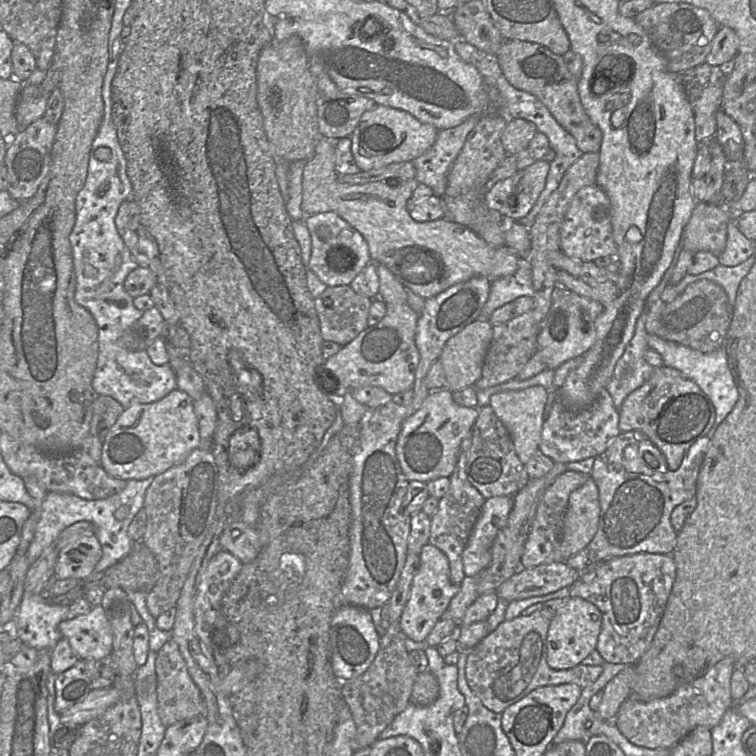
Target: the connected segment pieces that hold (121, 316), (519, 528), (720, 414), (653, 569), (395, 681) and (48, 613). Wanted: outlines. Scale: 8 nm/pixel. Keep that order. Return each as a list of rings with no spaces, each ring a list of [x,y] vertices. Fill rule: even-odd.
[[[104,106],[103,120],[92,143],[87,179],[76,197],[76,221],[69,239],[76,276],[74,298],[79,305],[92,314],[98,326],[98,360],[92,387],[99,396],[112,397],[124,409],[136,403],[156,402],[177,389],[176,373],[169,364],[155,365],[146,350],[129,351],[117,344],[121,335],[144,314],[144,311],[134,306],[134,298],[124,288],[126,277],[139,265],[119,235],[115,224],[115,217],[121,203],[130,198],[132,198],[132,185],[127,174],[127,160],[119,143],[117,130],[112,120],[111,108]],[[102,147],[111,150],[111,156],[106,161],[101,161],[96,156],[96,151]]]
[[[555,462],[553,468],[548,473],[540,478],[529,479],[526,485],[513,496],[513,508],[508,515],[505,526],[498,530],[492,546],[492,561],[490,565],[478,575],[478,596],[495,591],[505,580],[510,578],[520,569],[520,558],[523,551],[523,545],[527,538],[531,523],[536,515],[538,505],[545,491],[554,482],[556,477],[566,471],[566,464]]]
[[[648,332],[647,343],[650,349],[658,352],[661,355],[663,364],[665,366],[677,369],[683,373],[688,379],[695,382],[710,398],[714,405],[716,414],[715,422],[706,435],[711,439],[718,426],[732,411],[739,398],[737,386],[729,369],[725,347],[723,346],[711,353],[702,353],[689,347],[671,341],[666,341],[656,335],[649,334]]]
[[[638,553],[614,557],[612,559],[608,559],[604,562],[601,562],[598,565],[594,565],[589,569],[586,569],[586,571],[583,571],[580,578],[571,585],[570,587],[571,598],[582,598],[584,600],[591,602],[600,610],[602,614],[602,629],[598,638],[596,651],[600,653],[605,662],[613,664],[634,665],[644,655],[644,653],[650,647],[654,639],[654,636],[659,628],[675,579],[676,579],[676,565],[671,554]]]
[[[407,552],[399,581],[388,601],[390,626],[385,635],[380,638],[380,648],[374,661],[359,677],[349,681],[341,681],[343,683],[343,699],[351,711],[356,726],[356,750],[371,747],[378,740],[380,733],[410,703],[412,688],[418,672],[411,663],[406,650],[405,640],[407,637],[401,629],[400,619],[408,601],[413,577],[418,567],[419,556]]]
[[[47,593],[23,594],[12,622],[12,630],[24,644],[37,651],[51,651],[62,637],[58,625],[66,618],[68,609],[67,605],[51,603]]]

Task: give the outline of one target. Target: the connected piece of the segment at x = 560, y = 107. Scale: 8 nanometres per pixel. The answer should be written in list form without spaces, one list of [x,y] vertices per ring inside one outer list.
[[[505,40],[495,55],[509,83],[536,96],[575,138],[582,153],[600,150],[602,132],[585,112],[578,93],[578,79],[567,68],[563,56],[553,53],[544,45],[521,40]]]

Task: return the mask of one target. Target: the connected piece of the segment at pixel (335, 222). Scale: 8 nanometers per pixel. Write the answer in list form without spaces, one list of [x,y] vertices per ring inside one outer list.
[[[329,211],[303,219],[311,236],[311,257],[308,268],[328,287],[350,285],[352,280],[372,262],[363,235],[337,213]]]

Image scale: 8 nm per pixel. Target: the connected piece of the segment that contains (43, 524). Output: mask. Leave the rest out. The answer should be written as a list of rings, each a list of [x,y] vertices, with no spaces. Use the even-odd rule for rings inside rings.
[[[154,477],[141,480],[129,479],[123,490],[98,500],[86,500],[71,493],[47,492],[39,507],[39,520],[26,553],[28,564],[35,562],[63,530],[84,520],[95,524],[96,536],[102,546],[102,557],[96,563],[95,572],[103,571],[120,561],[132,551],[135,545],[135,541],[128,536],[128,528],[136,513],[143,507],[146,490],[153,479]],[[122,505],[129,508],[129,513],[124,519],[119,520],[114,516],[114,512]]]

